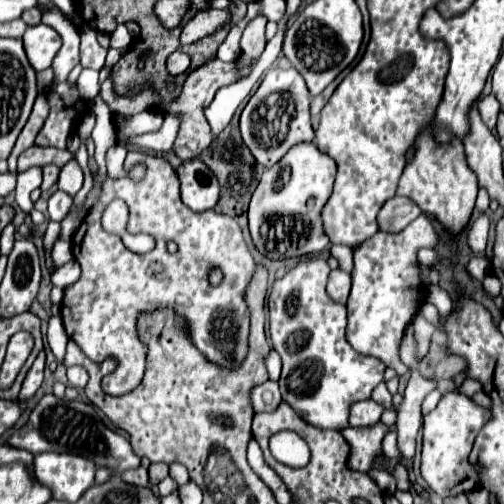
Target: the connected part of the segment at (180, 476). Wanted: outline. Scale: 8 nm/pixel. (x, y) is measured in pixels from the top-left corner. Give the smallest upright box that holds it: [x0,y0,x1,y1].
[170,463,188,485]

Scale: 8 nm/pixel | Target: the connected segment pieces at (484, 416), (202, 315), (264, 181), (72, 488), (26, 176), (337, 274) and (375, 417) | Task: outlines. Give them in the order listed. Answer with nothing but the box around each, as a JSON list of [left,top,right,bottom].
[[420,393,490,497],[62,151,254,395],[247,143,336,259],[34,453,96,503],[15,167,44,229],[326,269,350,305],[350,399,384,427]]

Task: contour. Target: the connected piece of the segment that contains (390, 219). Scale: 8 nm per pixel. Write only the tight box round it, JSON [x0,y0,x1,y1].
[378,197,422,231]

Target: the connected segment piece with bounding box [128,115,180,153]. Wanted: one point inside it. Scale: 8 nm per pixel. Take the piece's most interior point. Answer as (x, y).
(162, 140)

